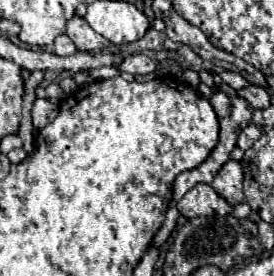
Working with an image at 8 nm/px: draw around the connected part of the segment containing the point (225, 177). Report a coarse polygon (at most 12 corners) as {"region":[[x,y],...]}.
{"region":[[227,161],[211,187],[231,205],[245,201],[243,169]]}

